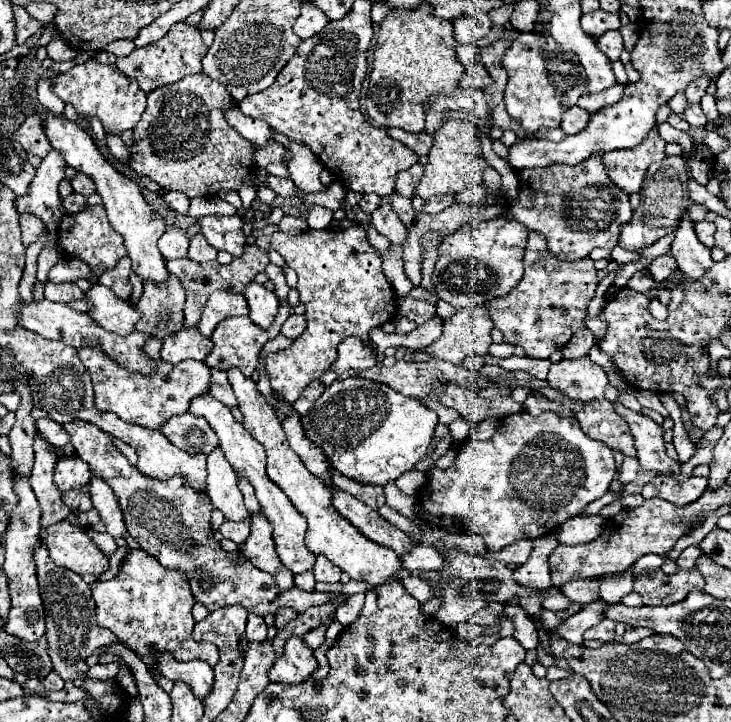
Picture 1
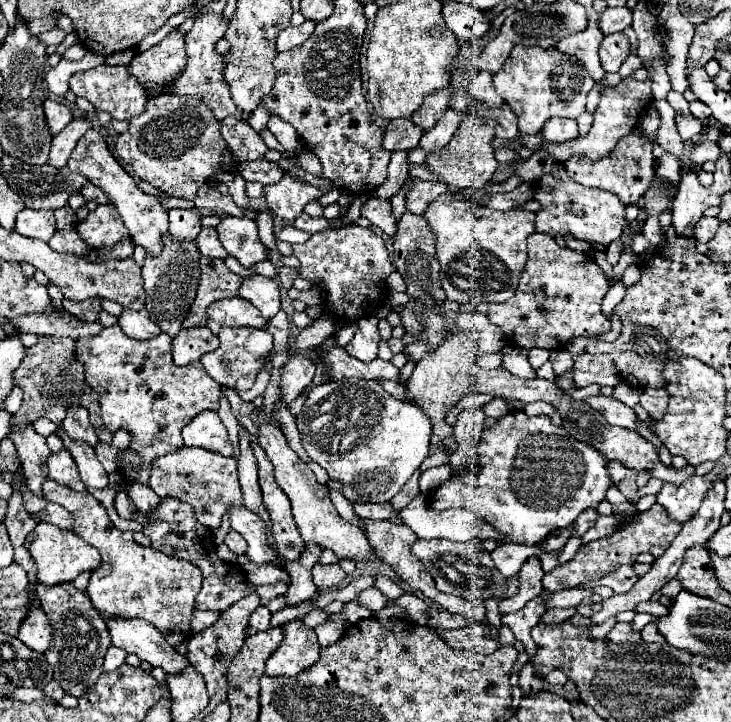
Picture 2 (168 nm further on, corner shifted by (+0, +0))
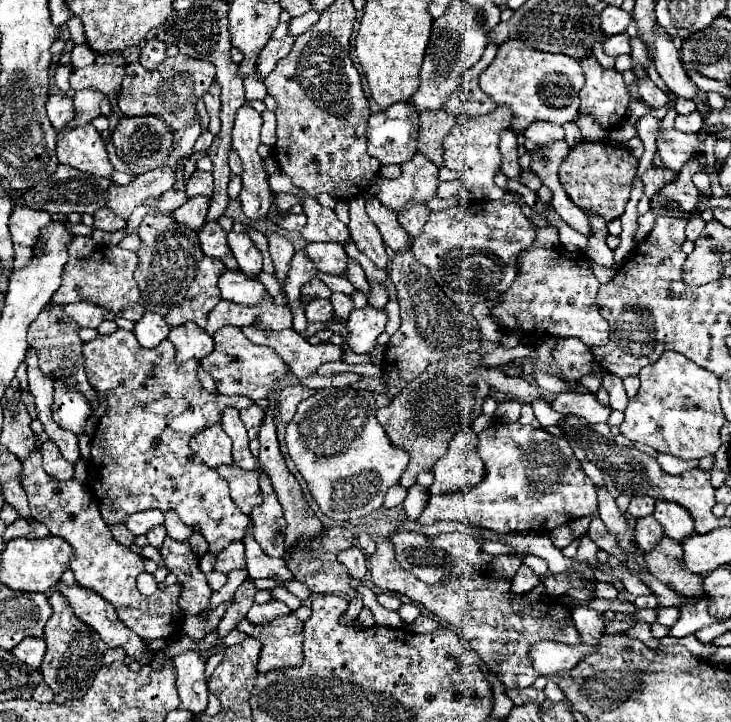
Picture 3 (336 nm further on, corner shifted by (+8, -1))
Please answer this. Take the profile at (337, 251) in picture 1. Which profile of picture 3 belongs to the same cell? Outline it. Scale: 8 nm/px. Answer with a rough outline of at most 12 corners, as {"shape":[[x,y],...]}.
{"shape":[[308,242],[318,272],[344,276],[348,254],[338,242]]}

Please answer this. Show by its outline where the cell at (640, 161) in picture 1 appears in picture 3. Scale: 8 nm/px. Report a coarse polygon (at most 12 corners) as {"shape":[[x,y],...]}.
{"shape":[[578,142],[560,166],[572,202],[620,218],[638,158]]}

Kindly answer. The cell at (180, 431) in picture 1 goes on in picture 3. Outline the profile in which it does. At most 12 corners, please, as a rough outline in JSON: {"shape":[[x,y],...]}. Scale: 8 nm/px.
{"shape":[[214,424],[188,442],[210,468],[232,464],[232,442]]}

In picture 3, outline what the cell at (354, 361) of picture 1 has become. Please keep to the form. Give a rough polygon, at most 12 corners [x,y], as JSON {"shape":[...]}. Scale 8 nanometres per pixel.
{"shape":[[366,306],[348,318],[354,354],[374,350],[386,312]]}

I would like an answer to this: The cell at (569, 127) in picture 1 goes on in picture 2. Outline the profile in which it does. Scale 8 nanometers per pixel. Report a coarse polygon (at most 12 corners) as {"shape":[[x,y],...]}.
{"shape":[[554,117],[540,135],[548,143],[564,143],[578,135],[574,119]]}

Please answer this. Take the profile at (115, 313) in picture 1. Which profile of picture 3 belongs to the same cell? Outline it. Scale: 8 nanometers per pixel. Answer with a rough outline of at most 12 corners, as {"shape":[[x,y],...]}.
{"shape":[[146,312],[134,322],[134,336],[144,348],[158,346],[170,326]]}

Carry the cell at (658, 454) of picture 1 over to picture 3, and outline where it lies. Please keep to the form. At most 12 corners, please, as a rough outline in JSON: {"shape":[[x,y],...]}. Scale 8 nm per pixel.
{"shape":[[590,392],[558,394],[552,408],[560,414],[608,422],[610,406]]}

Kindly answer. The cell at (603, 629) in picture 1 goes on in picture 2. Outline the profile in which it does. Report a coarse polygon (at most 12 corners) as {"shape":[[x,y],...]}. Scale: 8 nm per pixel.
{"shape":[[616,623],[608,633],[614,643],[638,643],[640,631],[632,623]]}

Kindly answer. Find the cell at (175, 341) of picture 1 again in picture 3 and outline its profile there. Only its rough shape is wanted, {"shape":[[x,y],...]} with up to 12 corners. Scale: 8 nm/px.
{"shape":[[196,324],[172,328],[176,362],[200,360],[214,348]]}

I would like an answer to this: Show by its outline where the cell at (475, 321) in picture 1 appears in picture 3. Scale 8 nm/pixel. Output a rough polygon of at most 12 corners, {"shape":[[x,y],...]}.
{"shape":[[438,376],[408,382],[376,418],[410,454],[400,484],[432,470],[490,386]]}

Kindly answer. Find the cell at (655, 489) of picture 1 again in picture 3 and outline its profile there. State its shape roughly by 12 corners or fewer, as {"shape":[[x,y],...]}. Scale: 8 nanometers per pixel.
{"shape":[[656,502],[654,518],[666,536],[682,542],[694,532],[690,514],[672,502]]}

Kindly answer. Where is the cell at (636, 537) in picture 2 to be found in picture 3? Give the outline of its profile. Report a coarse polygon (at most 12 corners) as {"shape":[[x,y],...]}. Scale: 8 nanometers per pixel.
{"shape":[[654,516],[636,518],[634,542],[642,552],[654,550],[664,536]]}

